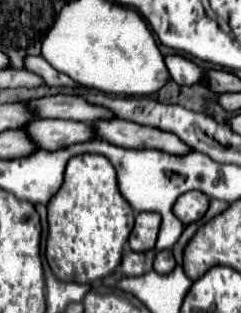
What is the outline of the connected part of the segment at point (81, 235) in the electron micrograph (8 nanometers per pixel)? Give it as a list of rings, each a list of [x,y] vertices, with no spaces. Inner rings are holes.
[[[100,154],[70,158],[62,188],[48,202],[46,260],[62,282],[90,284],[114,272],[122,260],[124,244],[134,226],[134,210],[122,198],[116,184],[116,170]]]

